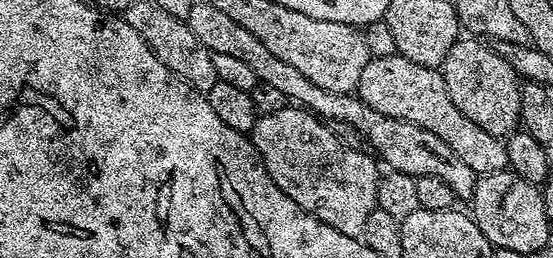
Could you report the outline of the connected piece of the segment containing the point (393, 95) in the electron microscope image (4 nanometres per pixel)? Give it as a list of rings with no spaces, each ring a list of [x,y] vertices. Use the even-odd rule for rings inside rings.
[[[400,54],[372,58],[365,64],[365,72],[361,72],[357,96],[386,118],[417,124],[425,128],[425,132],[433,132],[433,136],[445,140],[477,176],[508,169],[506,145],[485,132],[485,128],[473,124],[473,120],[449,100],[449,88],[445,88],[445,80],[436,67],[413,64],[413,60],[405,60]]]

